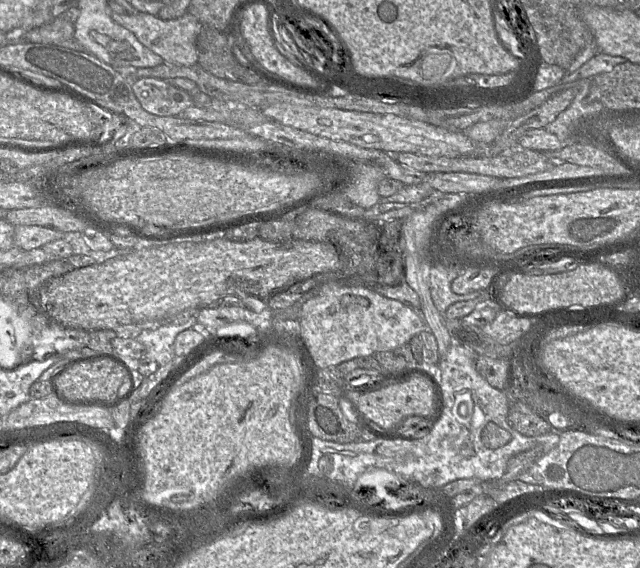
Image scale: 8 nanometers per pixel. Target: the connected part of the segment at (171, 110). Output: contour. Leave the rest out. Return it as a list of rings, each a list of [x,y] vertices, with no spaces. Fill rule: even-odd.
[[[141,78],[132,85],[132,90],[142,108],[157,116],[177,116],[194,105],[187,91],[159,78]]]

